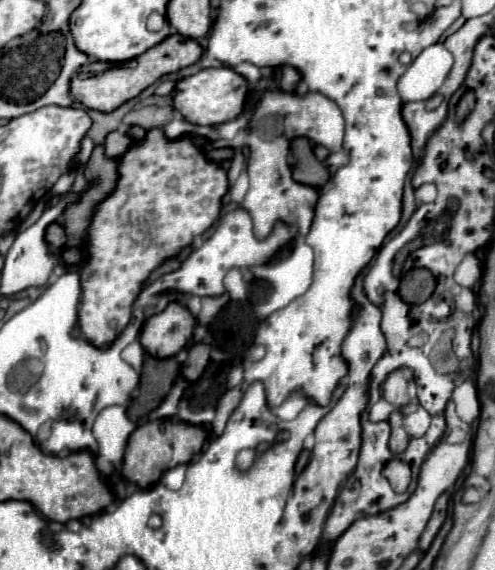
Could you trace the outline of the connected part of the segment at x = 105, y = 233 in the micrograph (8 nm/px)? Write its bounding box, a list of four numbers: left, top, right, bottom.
[79,129,227,347]

